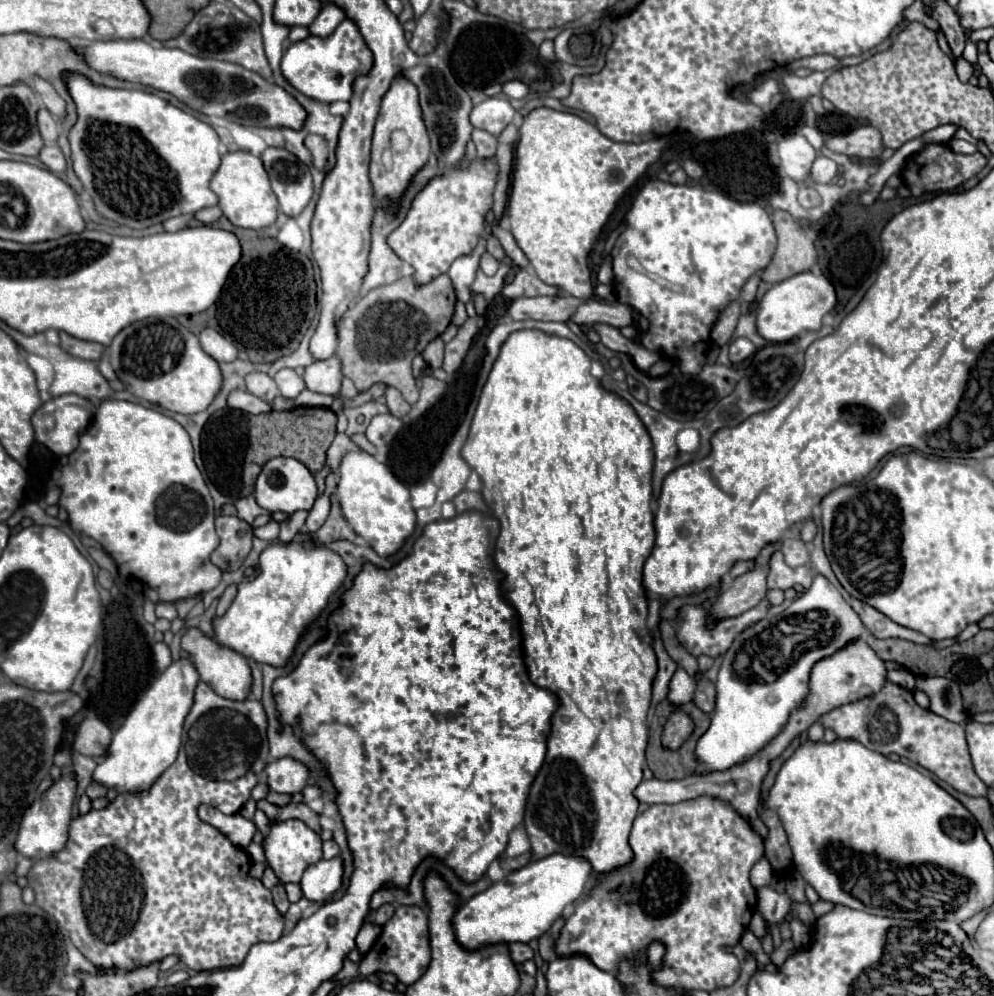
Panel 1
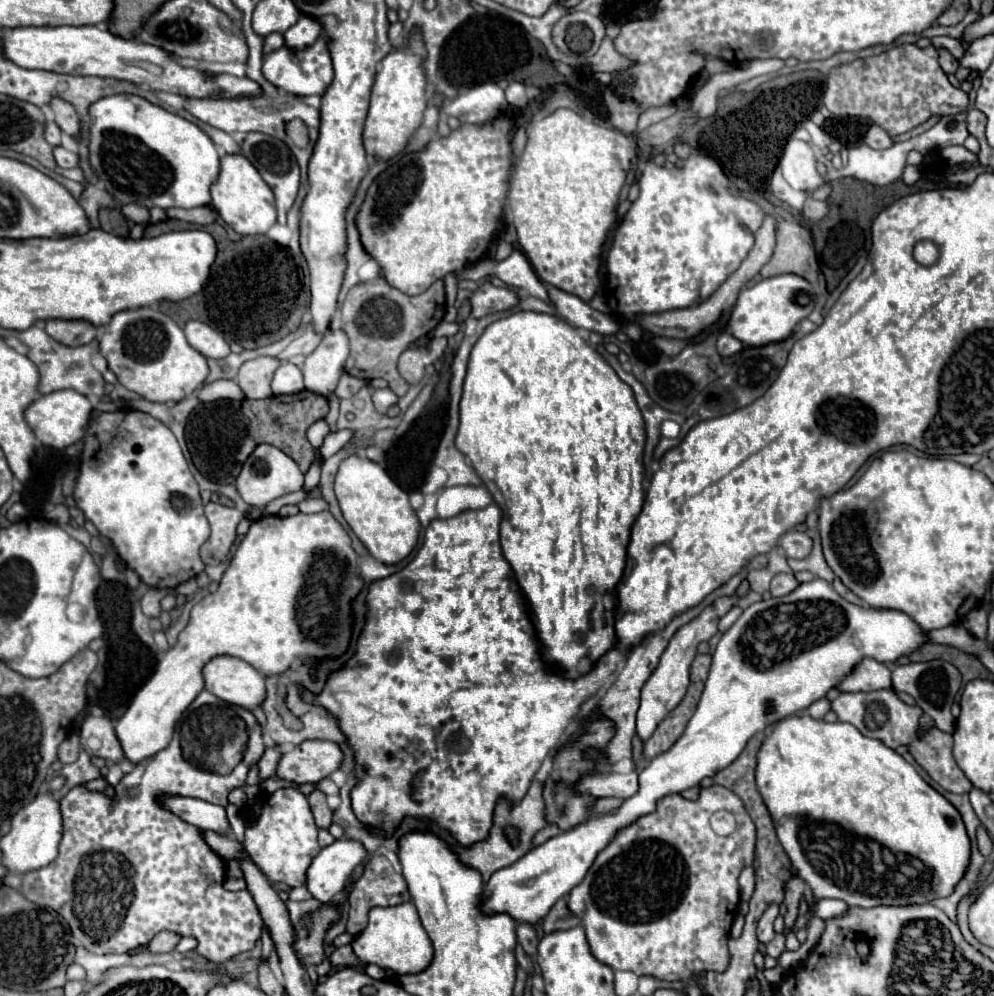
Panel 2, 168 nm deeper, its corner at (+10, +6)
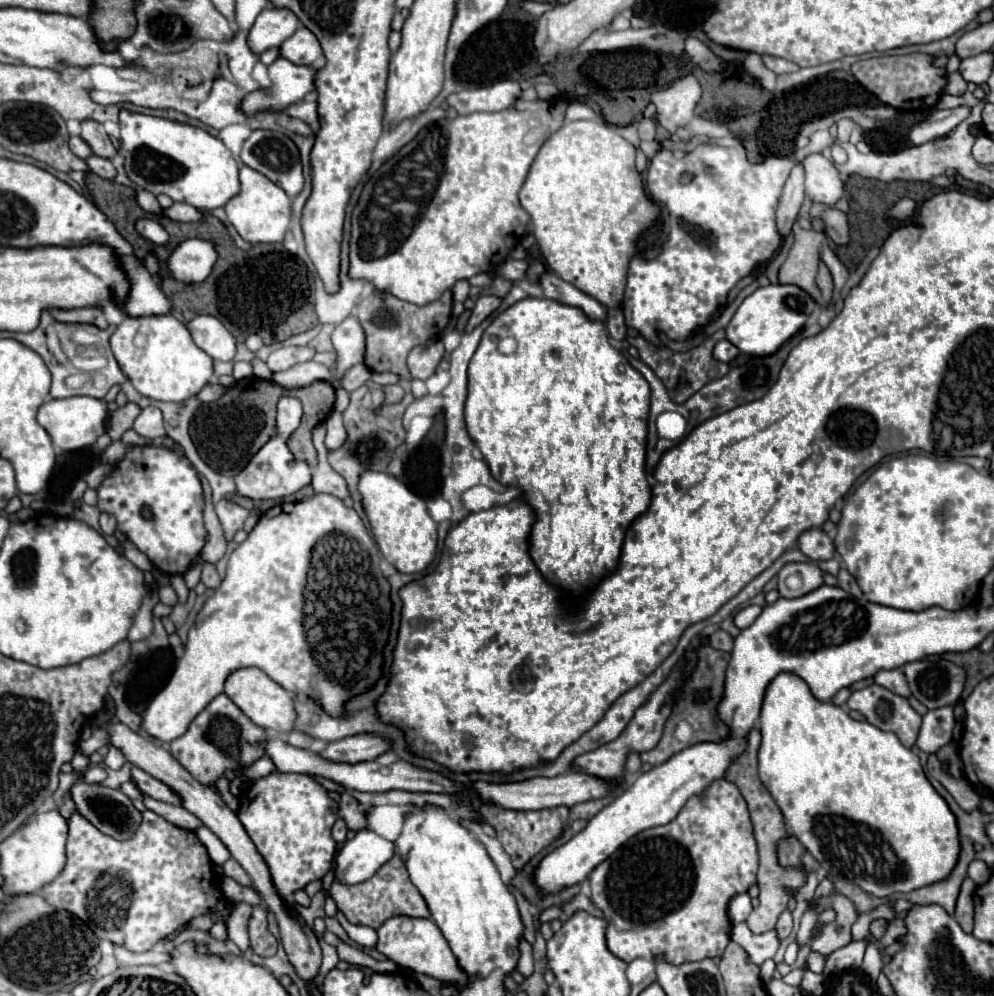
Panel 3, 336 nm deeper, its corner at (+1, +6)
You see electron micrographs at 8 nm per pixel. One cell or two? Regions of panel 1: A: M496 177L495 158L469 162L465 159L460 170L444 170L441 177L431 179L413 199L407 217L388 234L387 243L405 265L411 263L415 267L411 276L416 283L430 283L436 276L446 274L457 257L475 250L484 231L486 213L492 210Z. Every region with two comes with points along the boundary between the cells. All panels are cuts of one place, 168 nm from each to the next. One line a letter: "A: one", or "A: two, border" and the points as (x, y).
A: one

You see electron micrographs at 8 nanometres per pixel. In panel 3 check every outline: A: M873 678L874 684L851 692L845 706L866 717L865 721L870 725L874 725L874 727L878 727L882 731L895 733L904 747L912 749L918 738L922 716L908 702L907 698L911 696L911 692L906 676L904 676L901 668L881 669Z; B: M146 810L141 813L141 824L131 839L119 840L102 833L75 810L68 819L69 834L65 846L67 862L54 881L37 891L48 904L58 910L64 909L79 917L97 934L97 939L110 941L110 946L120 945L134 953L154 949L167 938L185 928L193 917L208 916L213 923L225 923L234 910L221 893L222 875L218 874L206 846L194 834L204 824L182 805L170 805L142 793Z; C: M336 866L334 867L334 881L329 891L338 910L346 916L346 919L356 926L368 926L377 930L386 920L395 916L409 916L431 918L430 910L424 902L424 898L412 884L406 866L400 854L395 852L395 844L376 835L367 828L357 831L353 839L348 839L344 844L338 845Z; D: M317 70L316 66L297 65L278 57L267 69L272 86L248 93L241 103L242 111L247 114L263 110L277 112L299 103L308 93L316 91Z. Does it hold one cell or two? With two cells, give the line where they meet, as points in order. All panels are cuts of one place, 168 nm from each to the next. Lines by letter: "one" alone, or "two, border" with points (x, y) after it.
A: two, border (874, 683), (891, 690), (907, 697)
B: two, border (147, 809), (163, 816), (175, 826), (185, 828), (193, 833)
C: two, border (395, 852), (366, 880), (355, 884), (344, 884), (341, 881), (335, 880)
D: one

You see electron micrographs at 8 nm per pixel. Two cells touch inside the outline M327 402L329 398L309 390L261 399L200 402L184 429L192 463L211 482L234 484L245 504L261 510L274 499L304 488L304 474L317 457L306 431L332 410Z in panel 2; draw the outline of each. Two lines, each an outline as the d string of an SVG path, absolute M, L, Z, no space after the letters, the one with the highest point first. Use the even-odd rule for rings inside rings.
M309 390L295 394L272 395L261 399L217 400L197 404L186 420L184 437L194 467L201 475L218 484L234 484L245 460L257 445L267 443L286 453L307 473L317 457L306 436L307 428L325 419L332 405L329 398Z
M263 443L257 445L249 458L245 460L234 486L245 504L252 506L253 510L256 510L257 507L259 507L258 510L261 510L274 499L304 488L304 474L297 463L286 453L274 445Z

